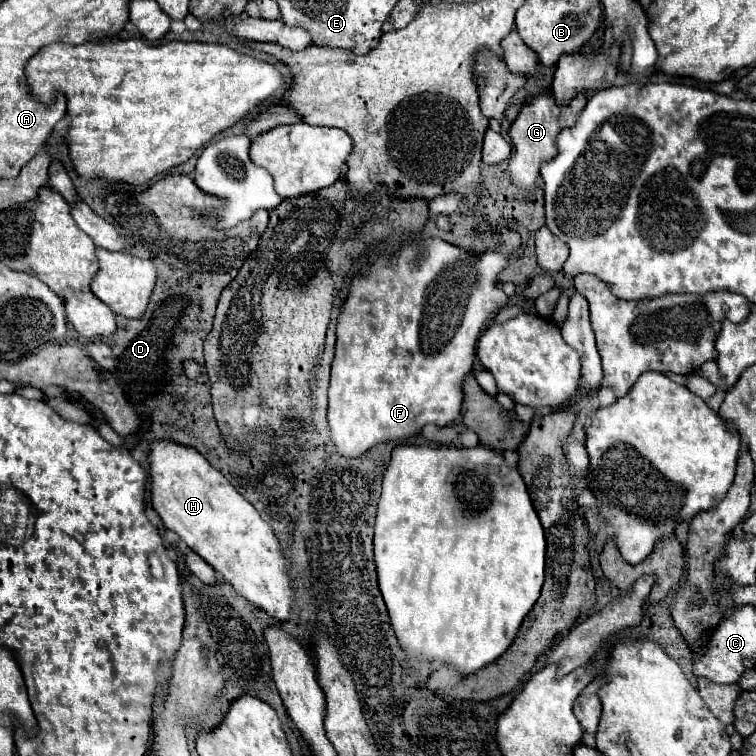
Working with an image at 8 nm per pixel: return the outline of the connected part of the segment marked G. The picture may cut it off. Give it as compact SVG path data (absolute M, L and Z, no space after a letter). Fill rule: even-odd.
M545 94L545 96L533 98L529 104L523 106L517 120L509 128L511 142L515 144L515 152L509 158L509 178L511 178L511 184L523 196L537 188L541 164L553 160L559 154L557 152L557 136L559 136L559 132L565 130L565 128L575 126L575 120L577 120L579 112L585 108L585 104L587 104L587 96L575 96L573 104L569 104L569 108L557 108L553 96Z

